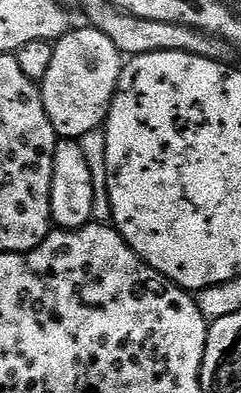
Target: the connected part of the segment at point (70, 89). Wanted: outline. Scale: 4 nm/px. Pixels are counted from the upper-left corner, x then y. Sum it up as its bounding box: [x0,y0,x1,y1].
[40,28,124,139]

